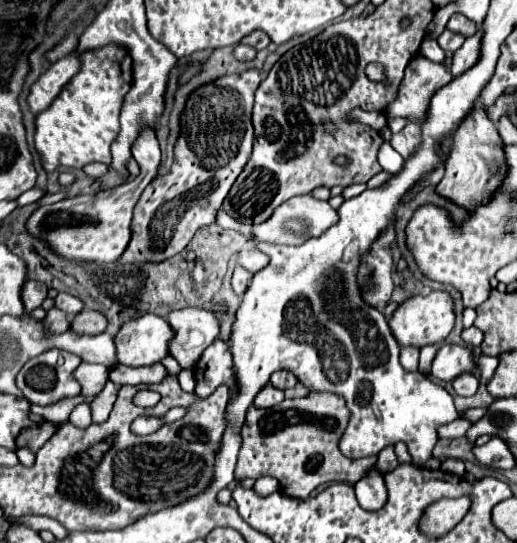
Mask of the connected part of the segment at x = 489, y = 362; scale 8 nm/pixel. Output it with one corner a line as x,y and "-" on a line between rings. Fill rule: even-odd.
481,354
477,358
479,358
479,372
483,372
483,374
479,374
479,382
481,382
479,390
485,390
485,384
491,380
491,376
493,376
499,360
493,358
493,356
485,356
485,354

